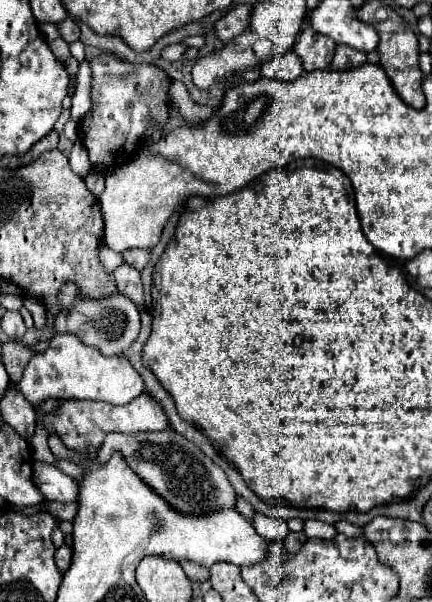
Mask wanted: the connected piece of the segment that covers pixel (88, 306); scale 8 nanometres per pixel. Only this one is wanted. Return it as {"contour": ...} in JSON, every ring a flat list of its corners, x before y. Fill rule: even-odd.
{"contour":[[120,292,112,294,110,298,96,302,96,300,78,300,68,314,58,314,54,322,56,332,70,332,76,334,82,342,96,346,106,356,124,354,126,348,134,342,140,330,140,314,132,300,122,296]]}

